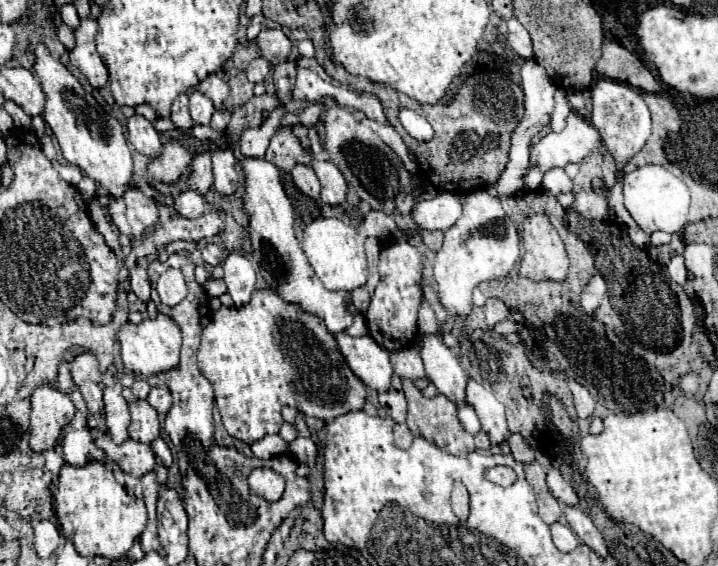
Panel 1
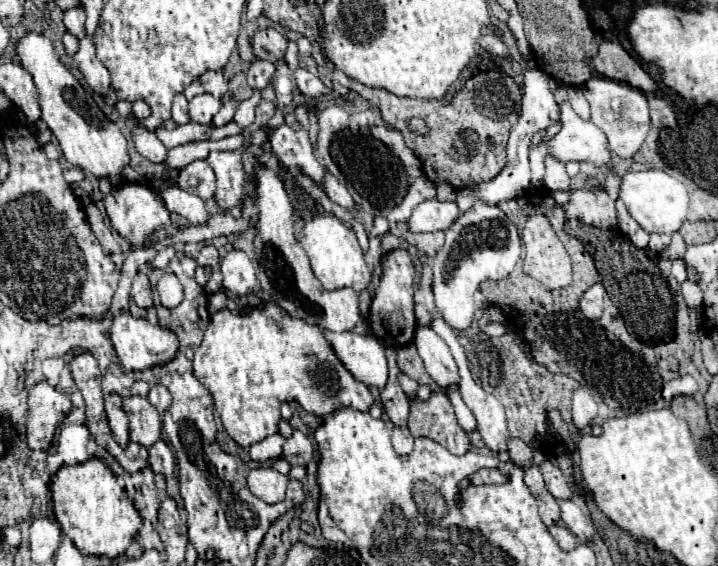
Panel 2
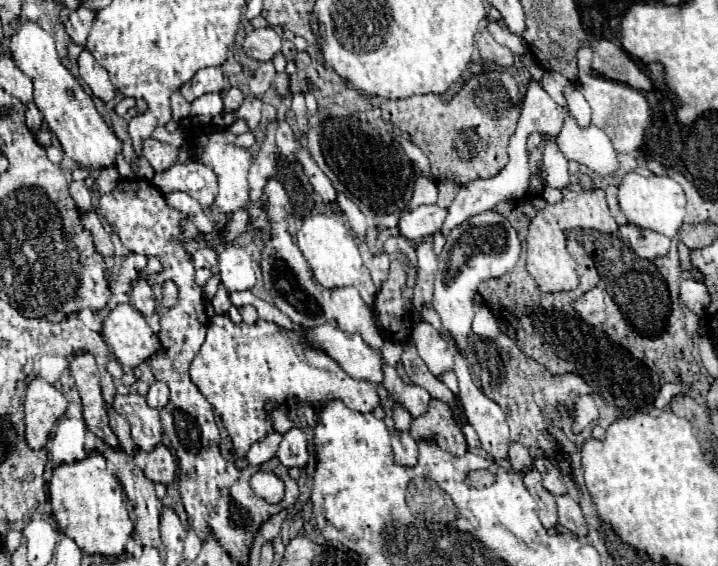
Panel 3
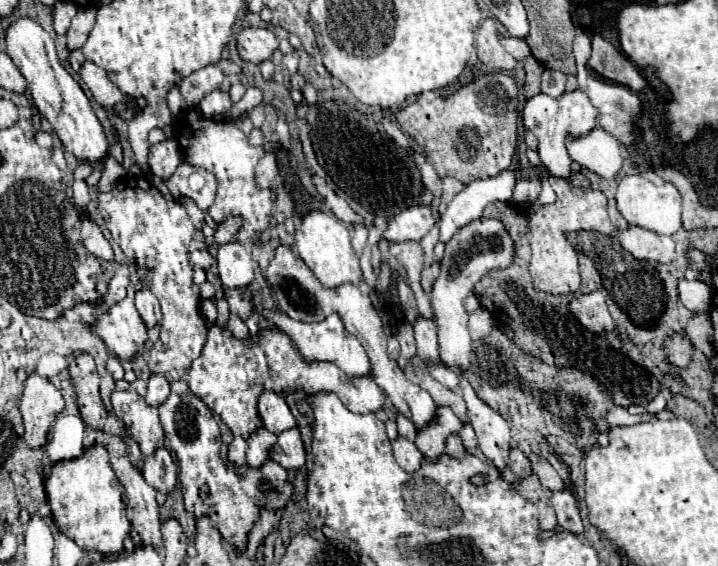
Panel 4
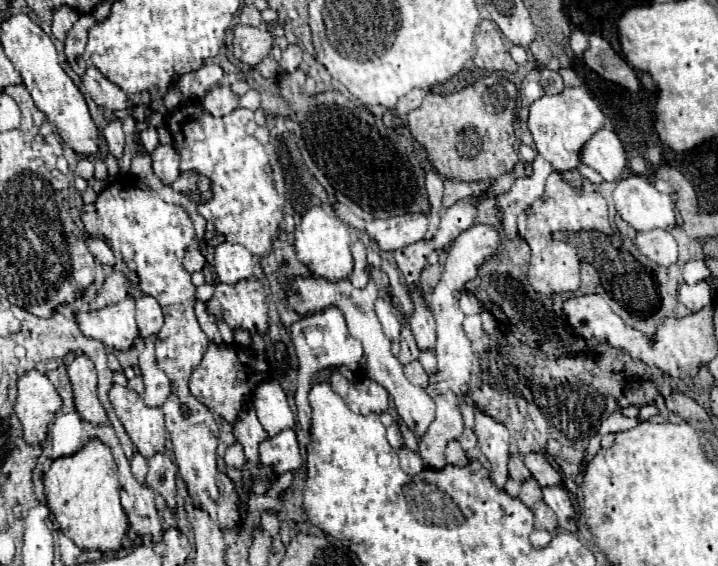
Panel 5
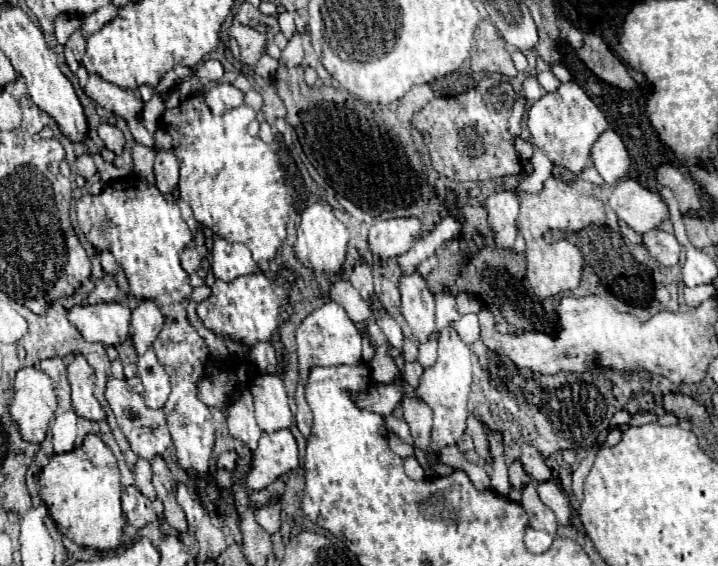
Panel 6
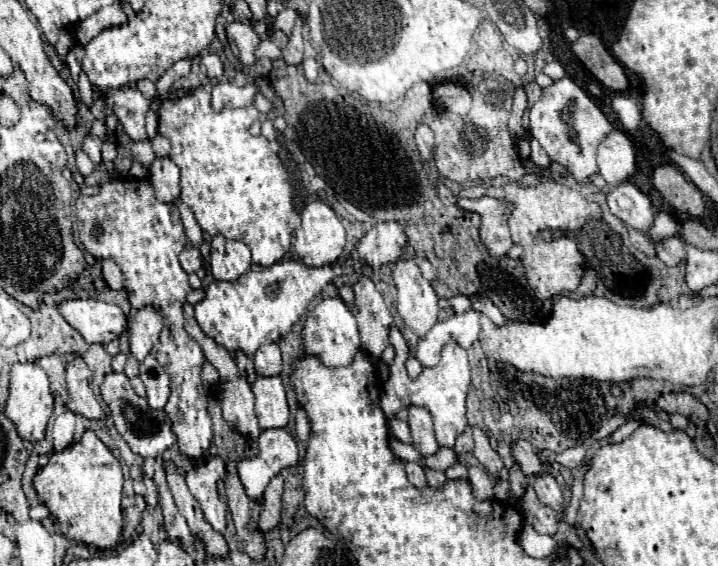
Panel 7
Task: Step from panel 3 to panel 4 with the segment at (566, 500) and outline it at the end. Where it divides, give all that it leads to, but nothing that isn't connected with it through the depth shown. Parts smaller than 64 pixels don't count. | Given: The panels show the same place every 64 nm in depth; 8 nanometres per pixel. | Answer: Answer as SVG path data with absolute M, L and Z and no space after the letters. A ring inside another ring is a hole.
M560 490L560 492L552 492L550 494L550 502L556 510L558 516L558 526L562 526L564 530L572 532L572 534L582 534L584 526L582 526L582 516L576 504L576 498L570 490Z

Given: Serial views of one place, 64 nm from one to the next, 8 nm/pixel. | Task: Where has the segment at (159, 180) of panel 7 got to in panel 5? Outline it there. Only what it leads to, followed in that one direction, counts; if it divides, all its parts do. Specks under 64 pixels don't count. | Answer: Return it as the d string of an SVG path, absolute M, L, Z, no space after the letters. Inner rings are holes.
M160 144L152 154L152 168L154 174L164 182L164 184L172 184L178 174L180 174L180 154L176 152L176 148L172 144Z

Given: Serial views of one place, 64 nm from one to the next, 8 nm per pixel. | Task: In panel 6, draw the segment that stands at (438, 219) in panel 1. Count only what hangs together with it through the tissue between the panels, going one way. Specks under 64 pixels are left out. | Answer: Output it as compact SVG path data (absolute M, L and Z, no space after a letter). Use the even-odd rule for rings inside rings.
M392 218L392 220L376 220L368 234L368 244L374 256L380 260L388 260L390 256L404 254L412 244L422 236L422 222L418 218Z

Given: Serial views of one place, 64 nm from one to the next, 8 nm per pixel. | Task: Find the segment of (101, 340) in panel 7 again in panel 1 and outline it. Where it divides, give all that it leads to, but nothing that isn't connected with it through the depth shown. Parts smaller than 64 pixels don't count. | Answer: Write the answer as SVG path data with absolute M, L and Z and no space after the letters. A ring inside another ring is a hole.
M158 314L154 320L146 318L140 324L132 324L128 322L120 334L118 334L118 342L122 348L122 362L126 370L132 370L134 374L142 374L142 376L152 376L158 372L166 372L178 366L180 362L180 344L182 344L182 334L178 324L166 316L166 314Z

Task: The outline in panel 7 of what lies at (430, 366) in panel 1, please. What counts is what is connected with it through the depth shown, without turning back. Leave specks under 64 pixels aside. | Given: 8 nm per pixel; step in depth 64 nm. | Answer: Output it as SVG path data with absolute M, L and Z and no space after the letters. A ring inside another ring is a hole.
M404 254L396 262L394 282L398 288L398 314L416 336L424 338L436 324L438 298L432 284L420 274L414 256Z

